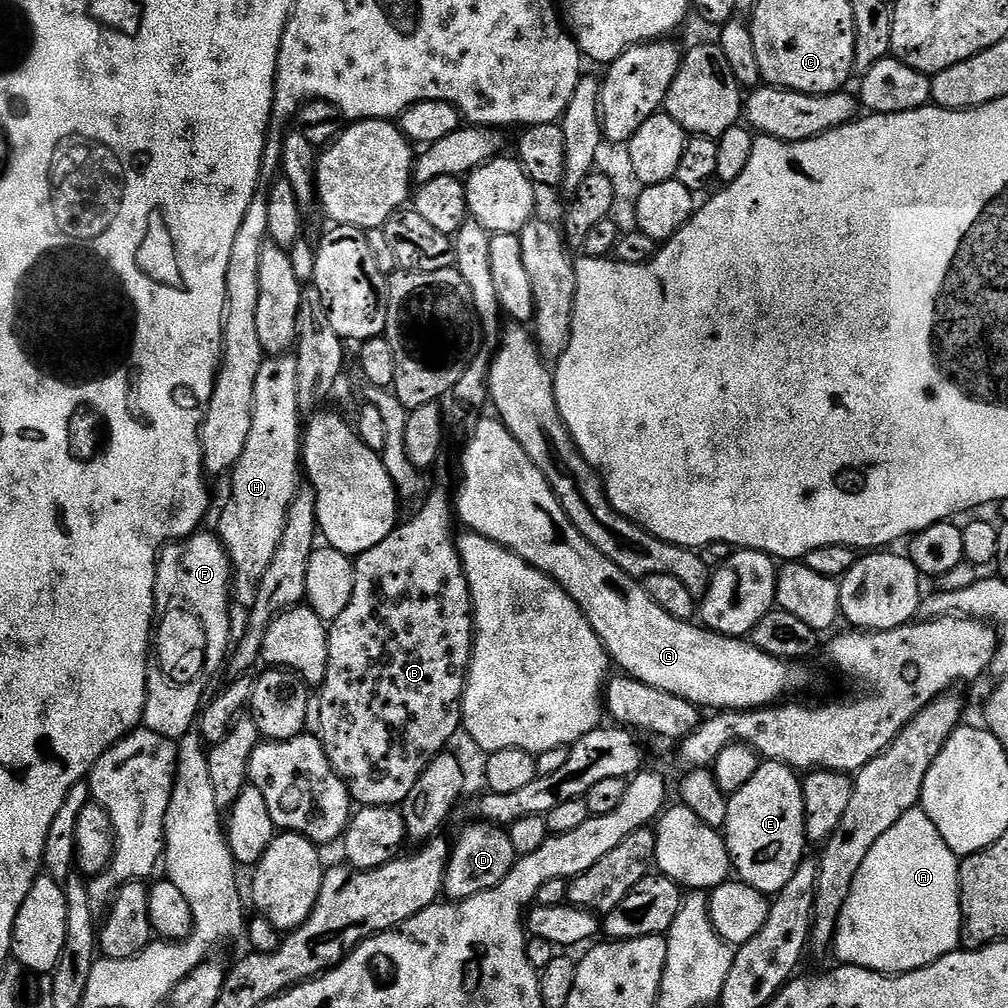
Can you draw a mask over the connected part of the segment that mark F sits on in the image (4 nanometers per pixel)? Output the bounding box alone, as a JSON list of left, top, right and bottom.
[156,530,233,673]

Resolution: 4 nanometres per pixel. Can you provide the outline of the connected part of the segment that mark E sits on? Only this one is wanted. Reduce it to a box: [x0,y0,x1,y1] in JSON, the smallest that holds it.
[722,760,806,897]

